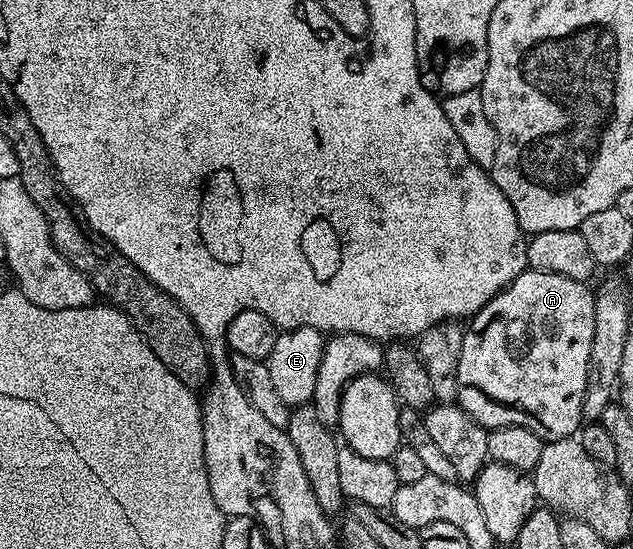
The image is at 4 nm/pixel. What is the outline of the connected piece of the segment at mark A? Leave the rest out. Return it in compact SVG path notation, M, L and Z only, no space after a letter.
M526 269L505 290L499 292L492 301L483 305L476 315L468 320L463 337L463 349L459 352L459 373L457 374L457 406L467 412L476 423L488 427L510 427L519 425L523 429L531 429L546 443L560 439L574 438L583 426L581 414L583 413L583 393L587 389L587 373L591 361L591 345L595 337L595 305L593 304L594 292L586 284L575 281L571 277L563 277L559 273L534 271Z

